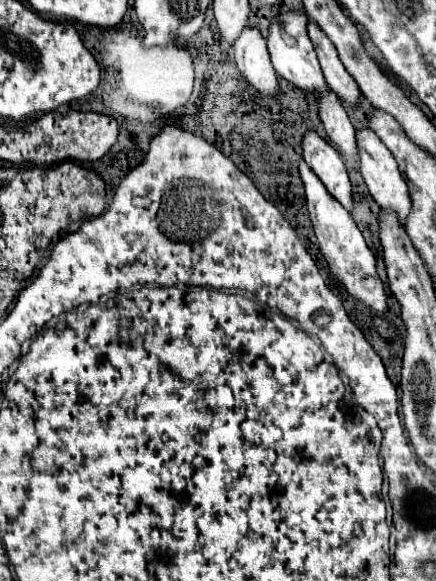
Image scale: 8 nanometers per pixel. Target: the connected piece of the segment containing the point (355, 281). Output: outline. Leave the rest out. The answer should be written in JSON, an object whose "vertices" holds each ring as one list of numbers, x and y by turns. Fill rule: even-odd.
{"vertices":[[305,160,299,162,299,174,301,174,303,186,305,186,307,208,309,208,309,216,313,222,313,230,315,230,315,236,319,240,321,252,329,264,331,274,335,278,339,278,345,284,347,292,351,296,355,296,365,308,369,308,375,314,387,312,387,296,383,290,383,282,379,280,377,270,375,270,375,256,367,248,365,238,359,232,357,224,353,222,351,214,325,190,321,180,313,174,313,170,309,170]]}

